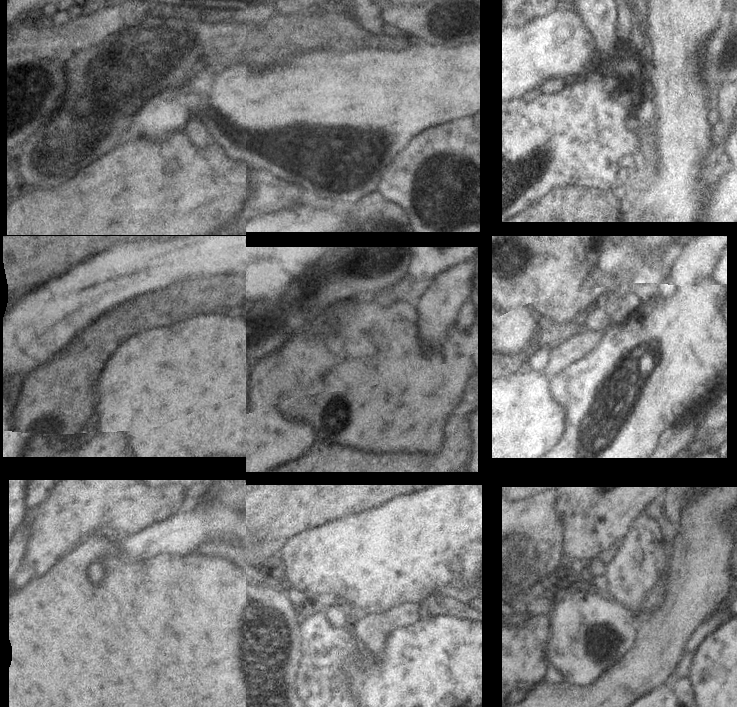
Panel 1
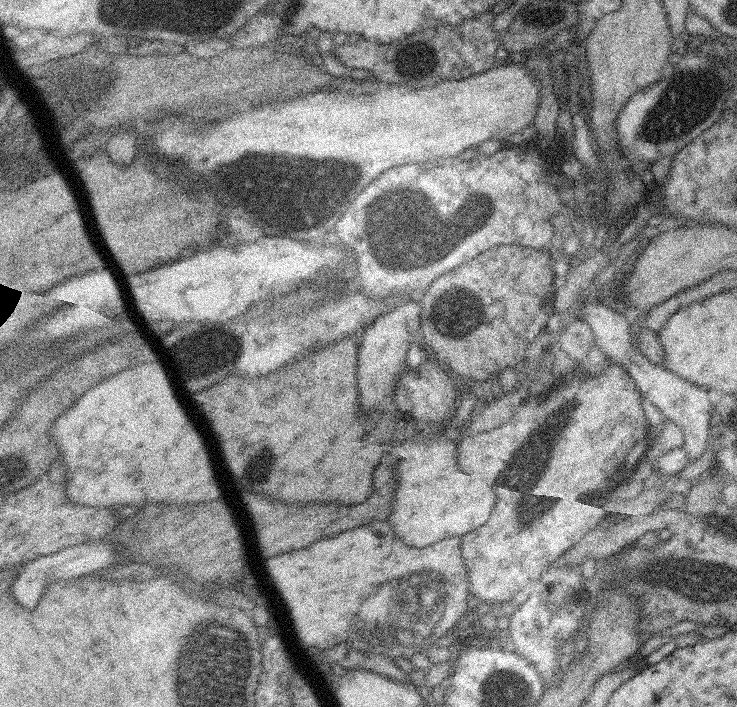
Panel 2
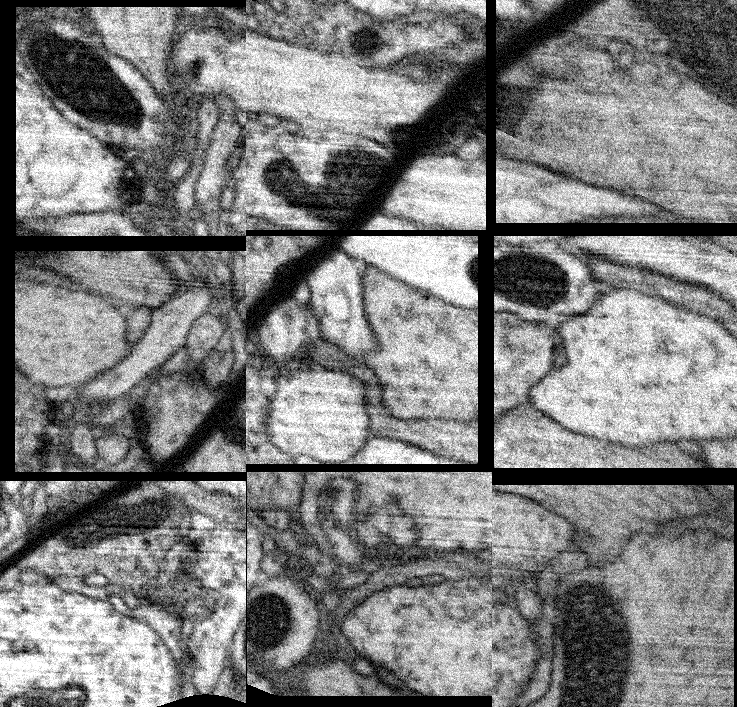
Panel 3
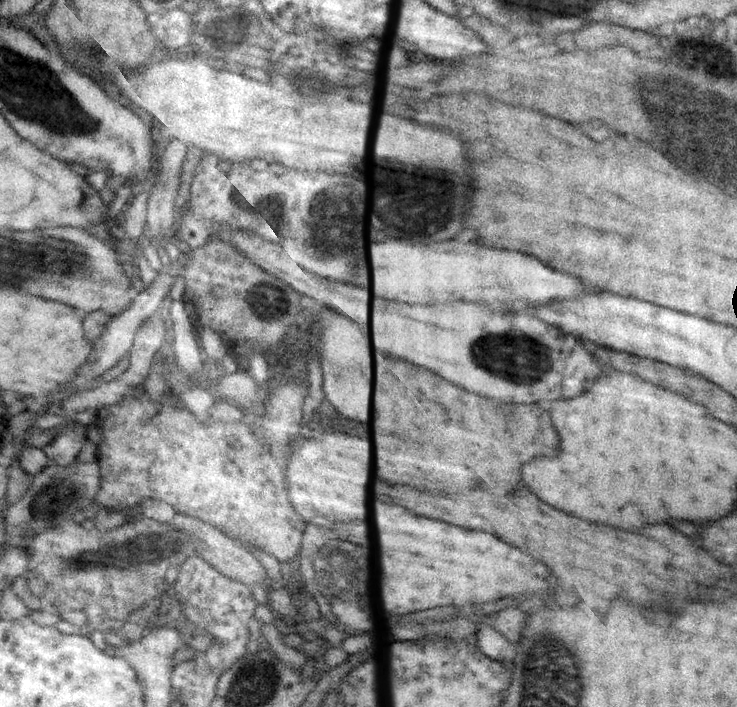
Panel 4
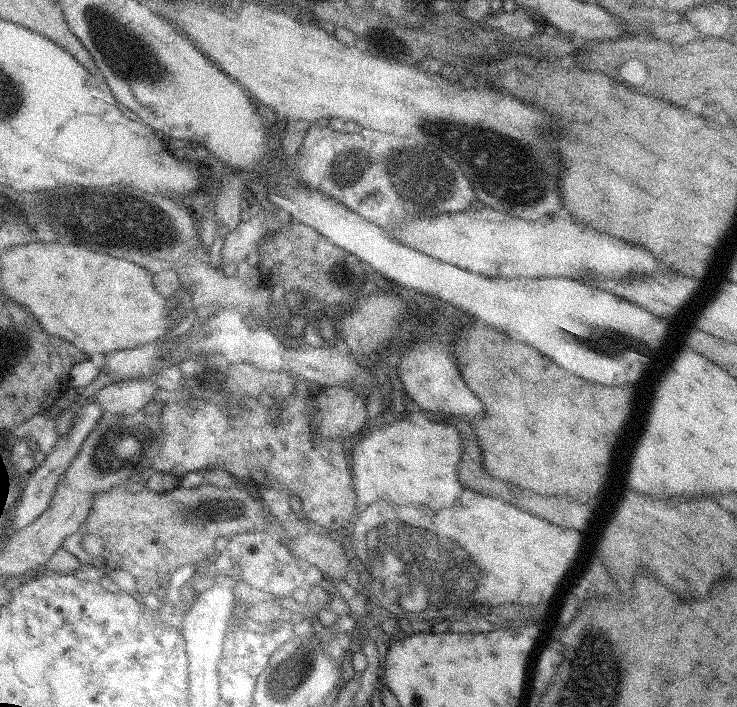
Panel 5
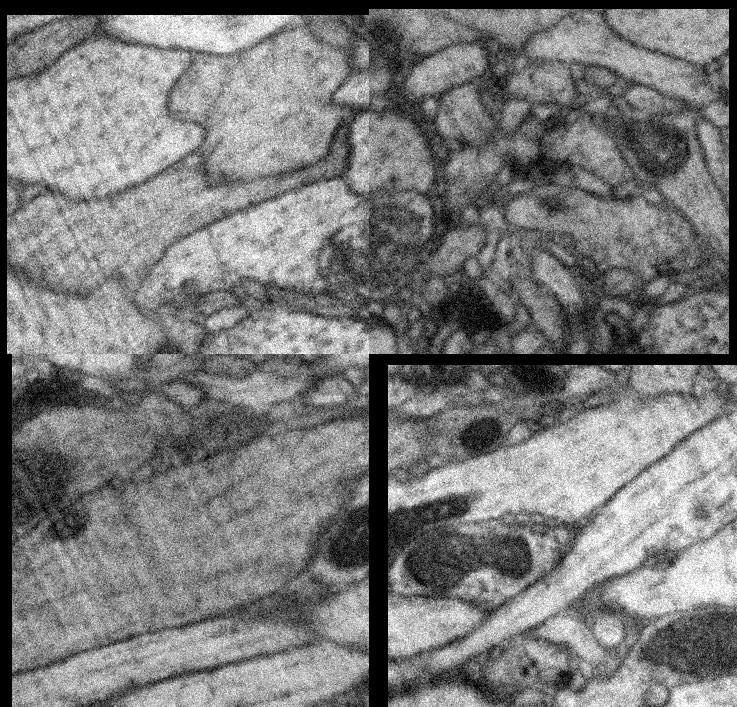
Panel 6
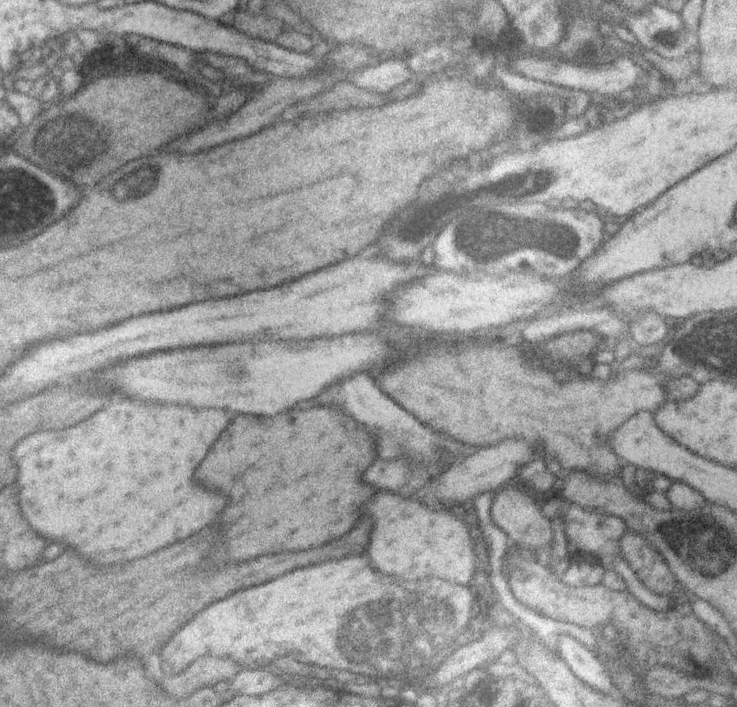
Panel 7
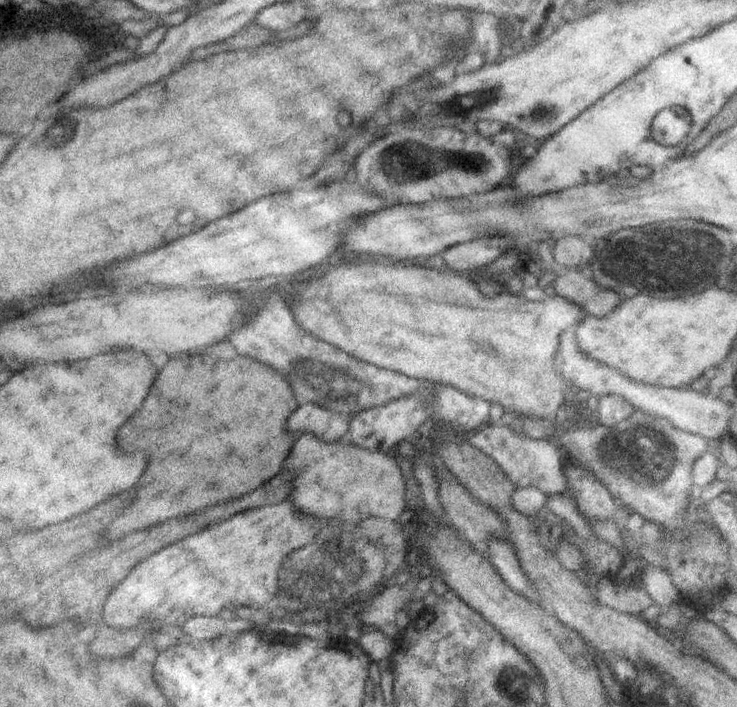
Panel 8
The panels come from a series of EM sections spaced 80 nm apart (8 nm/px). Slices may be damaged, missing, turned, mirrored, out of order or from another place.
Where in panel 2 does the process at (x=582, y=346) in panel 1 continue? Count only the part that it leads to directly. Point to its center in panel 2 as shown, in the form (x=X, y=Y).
(x=499, y=412)

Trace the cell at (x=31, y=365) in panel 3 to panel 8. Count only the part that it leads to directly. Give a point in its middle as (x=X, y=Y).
(x=661, y=343)

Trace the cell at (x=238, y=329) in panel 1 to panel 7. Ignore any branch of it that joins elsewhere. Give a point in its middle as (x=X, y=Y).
(x=122, y=485)

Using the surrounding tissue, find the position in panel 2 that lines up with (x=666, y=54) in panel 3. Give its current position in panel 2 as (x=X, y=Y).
(x=71, y=141)

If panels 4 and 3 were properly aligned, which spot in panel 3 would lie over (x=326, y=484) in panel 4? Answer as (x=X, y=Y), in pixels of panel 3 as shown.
(x=314, y=423)

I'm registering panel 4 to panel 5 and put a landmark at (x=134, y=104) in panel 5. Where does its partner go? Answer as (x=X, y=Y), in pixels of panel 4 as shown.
(x=31, y=138)

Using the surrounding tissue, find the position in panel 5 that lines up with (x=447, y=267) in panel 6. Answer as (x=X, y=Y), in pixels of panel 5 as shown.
(x=341, y=578)

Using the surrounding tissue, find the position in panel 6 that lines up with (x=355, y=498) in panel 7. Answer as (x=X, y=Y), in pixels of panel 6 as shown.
(x=319, y=124)

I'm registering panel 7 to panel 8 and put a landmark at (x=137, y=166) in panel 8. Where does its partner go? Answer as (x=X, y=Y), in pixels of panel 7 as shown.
(x=219, y=218)

